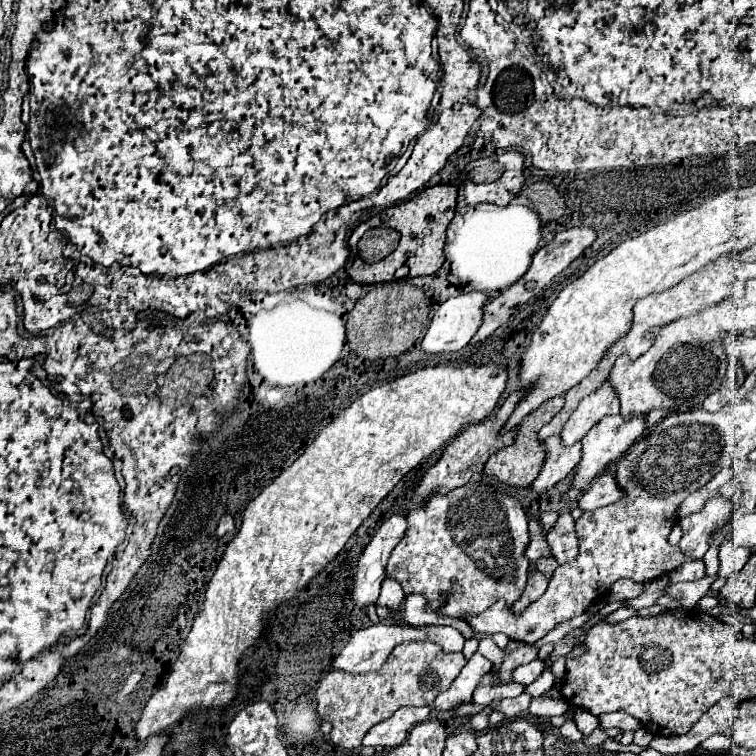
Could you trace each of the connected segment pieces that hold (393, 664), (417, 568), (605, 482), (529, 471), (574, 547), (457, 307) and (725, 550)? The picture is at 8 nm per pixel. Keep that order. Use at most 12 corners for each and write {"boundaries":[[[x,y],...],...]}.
{"boundaries":[[[396,645],[378,671],[330,671],[316,711],[352,751],[400,707],[434,705],[466,659]],[[468,481],[408,511],[388,577],[442,617],[526,587],[528,517]],[[602,473],[580,493],[578,507],[594,511],[624,493],[614,475]],[[564,397],[524,417],[514,445],[496,451],[484,473],[514,487],[538,477],[546,447],[538,433]],[[562,513],[546,539],[558,565],[578,551],[572,515]],[[490,295],[450,297],[428,325],[426,353],[460,351],[482,325]],[[720,545],[720,571],[728,579],[740,571],[752,549],[732,545]]]}

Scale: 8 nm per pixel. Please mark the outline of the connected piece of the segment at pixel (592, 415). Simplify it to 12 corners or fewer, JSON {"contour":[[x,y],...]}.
{"contour":[[604,381],[562,427],[562,441],[574,445],[602,417],[620,411],[616,391]]}

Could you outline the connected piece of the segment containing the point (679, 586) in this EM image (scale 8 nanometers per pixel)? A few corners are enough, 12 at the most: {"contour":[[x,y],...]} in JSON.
{"contour":[[718,576],[672,583],[666,595],[693,609]]}

